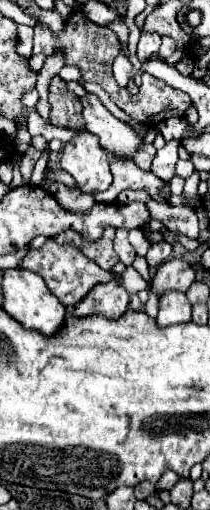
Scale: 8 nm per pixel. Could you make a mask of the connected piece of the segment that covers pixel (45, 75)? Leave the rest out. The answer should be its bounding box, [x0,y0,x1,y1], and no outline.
[36,54,64,106]

